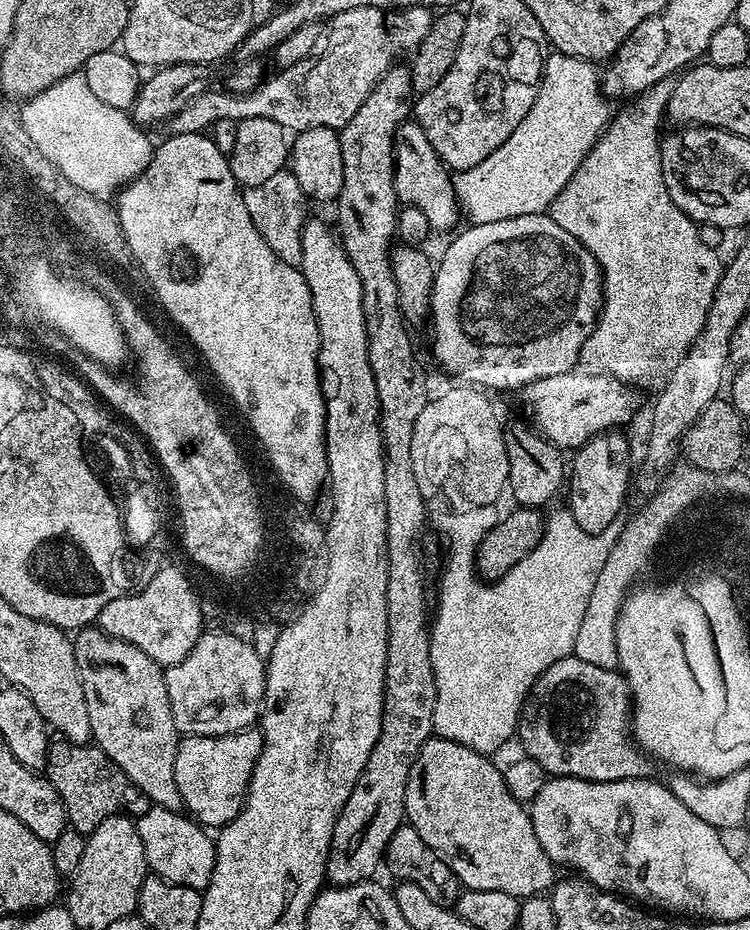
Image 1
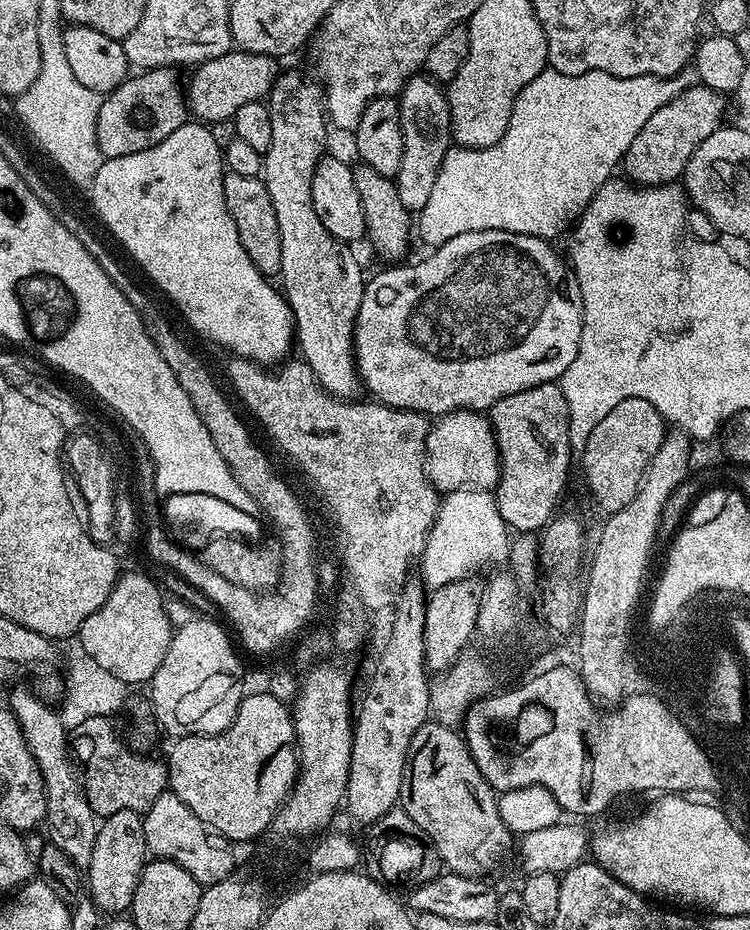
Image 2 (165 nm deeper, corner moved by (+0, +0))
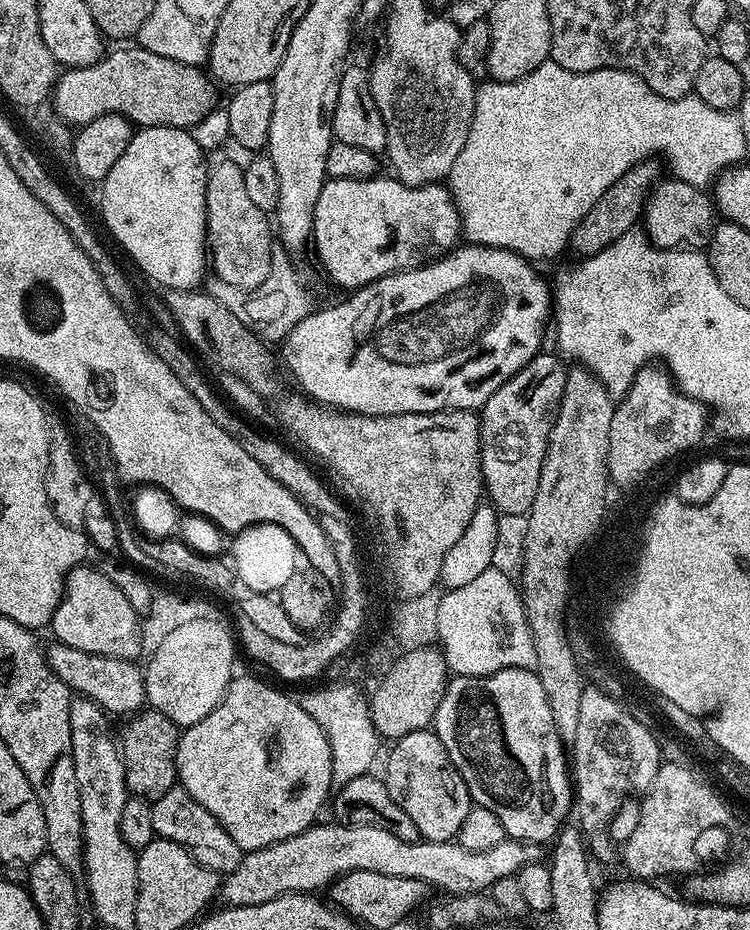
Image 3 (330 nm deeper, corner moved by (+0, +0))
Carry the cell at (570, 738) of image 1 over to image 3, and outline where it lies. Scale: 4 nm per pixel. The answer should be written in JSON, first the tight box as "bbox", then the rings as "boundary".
{"bbox":[434,668,574,846],"boundary":[[[507,668],[492,676],[452,676],[436,711],[434,731],[446,750],[448,764],[456,767],[471,803],[490,810],[490,814],[502,822],[507,839],[540,846],[543,840],[551,841],[569,819],[574,804],[574,785],[570,779],[566,745],[554,726],[546,690],[542,690],[542,682],[535,671]]]}

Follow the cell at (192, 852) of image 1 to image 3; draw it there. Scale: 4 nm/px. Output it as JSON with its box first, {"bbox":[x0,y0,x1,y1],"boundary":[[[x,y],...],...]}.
{"bbox":[151,786,241,874],"boundary":[[[179,786],[166,790],[162,798],[151,801],[151,806],[154,830],[159,839],[178,842],[178,846],[185,848],[199,864],[215,872],[227,874],[239,866],[241,848],[234,842],[234,838],[230,838],[230,834],[226,834],[218,818],[214,818],[206,806],[198,806],[187,790]]]}

